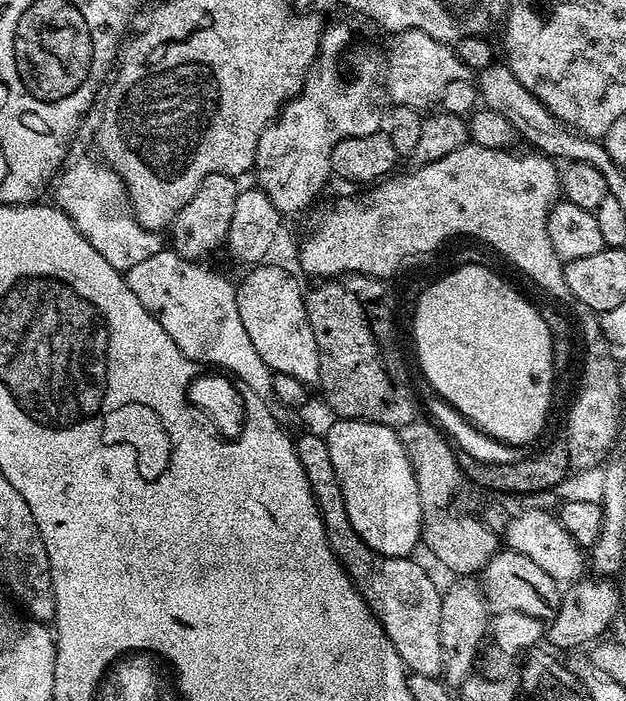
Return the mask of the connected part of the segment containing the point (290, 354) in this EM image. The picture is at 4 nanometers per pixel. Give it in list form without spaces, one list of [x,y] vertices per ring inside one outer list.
[[[261,262],[249,267],[245,271],[248,273],[244,281],[236,284],[236,301],[242,327],[250,337],[254,350],[258,350],[262,362],[266,362],[273,373],[290,374],[298,378],[298,382],[309,386],[319,385],[318,342],[314,342],[314,330],[306,314],[306,292],[303,287],[300,289],[301,277],[295,271],[287,272],[280,264],[268,263]]]

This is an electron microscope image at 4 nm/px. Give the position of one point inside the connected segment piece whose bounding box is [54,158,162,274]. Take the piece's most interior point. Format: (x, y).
(92, 194)

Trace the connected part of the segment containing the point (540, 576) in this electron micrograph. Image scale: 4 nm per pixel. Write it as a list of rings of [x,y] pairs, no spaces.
[[[498,550],[482,569],[482,591],[488,607],[493,613],[518,611],[519,614],[532,615],[536,619],[551,622],[560,608],[562,595],[561,585],[542,566],[530,562],[526,554],[518,554],[511,550]]]

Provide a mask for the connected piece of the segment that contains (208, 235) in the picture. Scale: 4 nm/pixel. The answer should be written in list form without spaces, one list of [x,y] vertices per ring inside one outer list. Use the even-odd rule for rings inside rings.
[[[210,174],[198,186],[198,191],[194,193],[194,198],[178,210],[174,222],[170,226],[172,232],[171,247],[180,256],[195,262],[203,261],[203,256],[211,254],[215,248],[225,247],[228,231],[230,230],[230,218],[234,218],[234,206],[238,202],[242,188],[237,177],[226,174]]]

